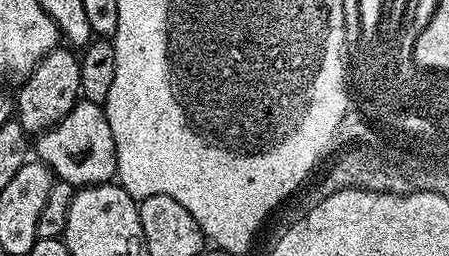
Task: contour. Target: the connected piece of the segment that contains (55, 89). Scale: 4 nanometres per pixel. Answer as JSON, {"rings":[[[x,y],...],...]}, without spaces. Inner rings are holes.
{"rings":[[[62,49],[49,50],[19,85],[23,86],[16,93],[16,120],[26,129],[27,135],[37,136],[43,130],[52,129],[80,101],[82,89],[79,55],[73,49]]]}

